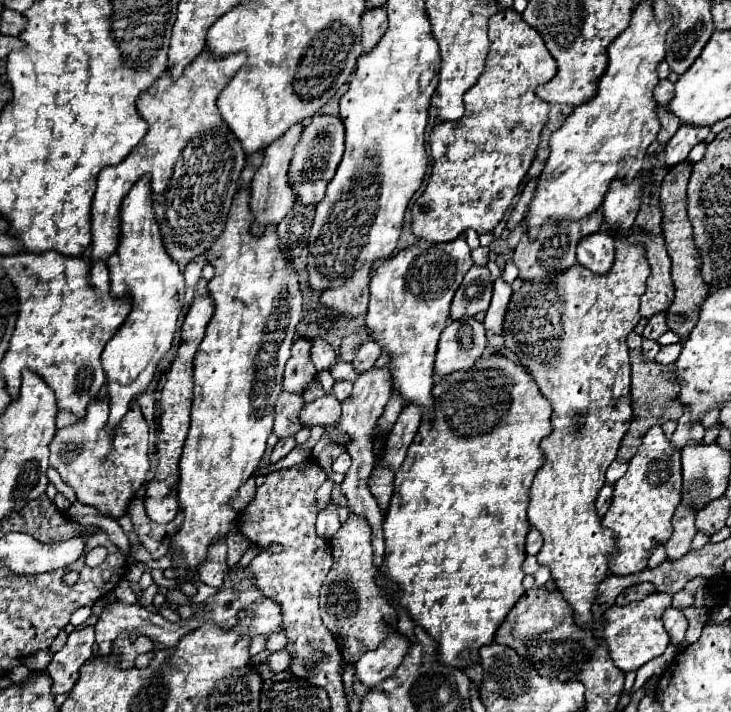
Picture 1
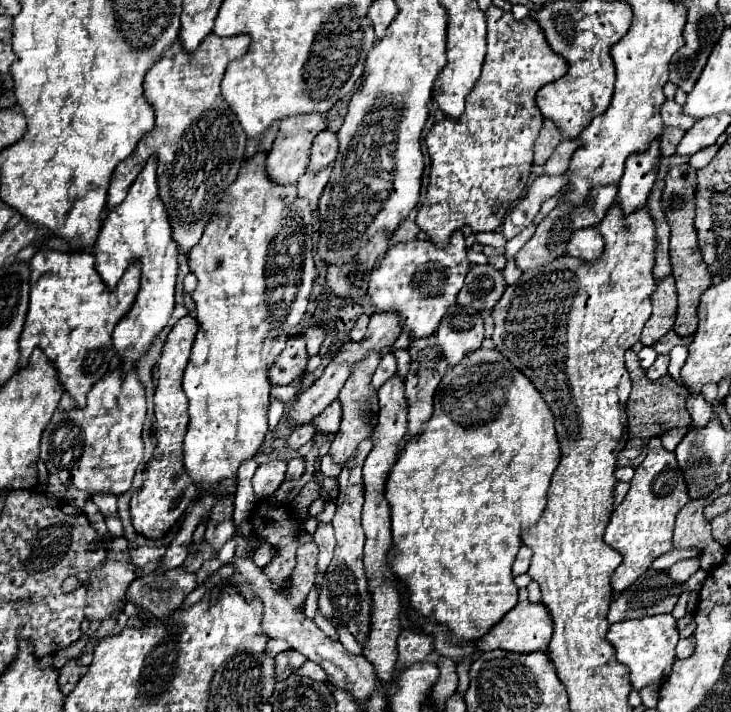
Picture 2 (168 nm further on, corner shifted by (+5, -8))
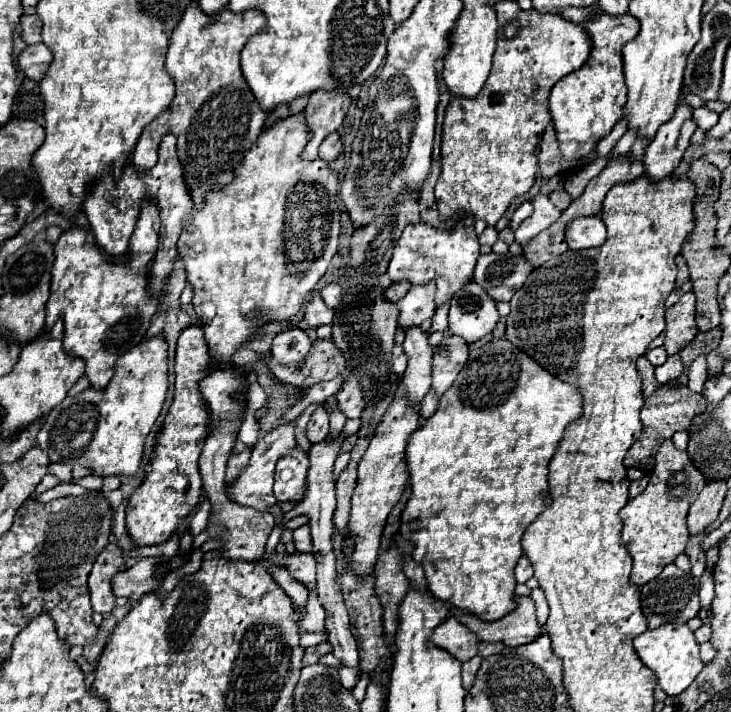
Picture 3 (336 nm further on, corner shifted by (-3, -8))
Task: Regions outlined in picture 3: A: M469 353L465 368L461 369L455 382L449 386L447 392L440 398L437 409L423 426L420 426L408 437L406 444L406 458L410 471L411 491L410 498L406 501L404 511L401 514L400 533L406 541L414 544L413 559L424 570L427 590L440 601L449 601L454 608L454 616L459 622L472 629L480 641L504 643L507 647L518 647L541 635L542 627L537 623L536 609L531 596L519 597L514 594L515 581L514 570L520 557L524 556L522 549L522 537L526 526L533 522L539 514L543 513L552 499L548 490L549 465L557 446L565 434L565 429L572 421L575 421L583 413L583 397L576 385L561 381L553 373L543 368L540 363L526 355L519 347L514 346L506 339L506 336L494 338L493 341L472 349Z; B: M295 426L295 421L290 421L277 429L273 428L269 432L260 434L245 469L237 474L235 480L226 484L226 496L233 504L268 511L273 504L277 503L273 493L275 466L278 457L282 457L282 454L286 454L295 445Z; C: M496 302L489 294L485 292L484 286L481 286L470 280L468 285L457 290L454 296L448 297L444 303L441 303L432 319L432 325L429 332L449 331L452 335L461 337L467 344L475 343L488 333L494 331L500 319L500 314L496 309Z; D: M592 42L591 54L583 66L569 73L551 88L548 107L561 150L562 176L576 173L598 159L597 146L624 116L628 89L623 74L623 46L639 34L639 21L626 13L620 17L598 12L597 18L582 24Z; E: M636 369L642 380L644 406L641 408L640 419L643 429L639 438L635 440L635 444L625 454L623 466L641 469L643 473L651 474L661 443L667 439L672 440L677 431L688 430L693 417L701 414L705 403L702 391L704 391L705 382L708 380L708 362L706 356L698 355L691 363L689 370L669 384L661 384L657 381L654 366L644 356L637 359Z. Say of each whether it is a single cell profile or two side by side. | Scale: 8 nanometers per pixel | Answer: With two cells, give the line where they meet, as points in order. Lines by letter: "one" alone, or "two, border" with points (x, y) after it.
A: two, border (514, 594), (515, 606), (506, 615), (494, 620), (483, 620), (473, 612), (454, 608)
B: one
C: two, border (452, 296), (447, 314), (448, 330)
D: one
E: two, border (686, 372), (687, 386), (694, 392), (701, 393)

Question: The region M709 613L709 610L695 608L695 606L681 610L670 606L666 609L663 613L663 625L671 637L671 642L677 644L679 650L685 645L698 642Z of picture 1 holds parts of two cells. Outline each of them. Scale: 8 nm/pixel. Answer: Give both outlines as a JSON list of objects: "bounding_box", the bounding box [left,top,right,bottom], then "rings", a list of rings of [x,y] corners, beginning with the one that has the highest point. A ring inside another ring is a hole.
[{"bounding_box":[663,606,688,650],"rings":[[[670,606],[663,613],[663,625],[671,637],[671,642],[677,644],[679,650],[683,649],[686,645],[685,636],[688,628],[686,616],[681,613],[681,610]]]},{"bounding_box":[681,606,710,644],"rings":[[[692,606],[690,608],[682,608],[681,613],[684,614],[688,620],[685,644],[694,644],[694,642],[698,642],[698,638],[701,637],[702,629],[704,628],[704,624],[706,624],[706,620],[708,620],[710,611]]]}]

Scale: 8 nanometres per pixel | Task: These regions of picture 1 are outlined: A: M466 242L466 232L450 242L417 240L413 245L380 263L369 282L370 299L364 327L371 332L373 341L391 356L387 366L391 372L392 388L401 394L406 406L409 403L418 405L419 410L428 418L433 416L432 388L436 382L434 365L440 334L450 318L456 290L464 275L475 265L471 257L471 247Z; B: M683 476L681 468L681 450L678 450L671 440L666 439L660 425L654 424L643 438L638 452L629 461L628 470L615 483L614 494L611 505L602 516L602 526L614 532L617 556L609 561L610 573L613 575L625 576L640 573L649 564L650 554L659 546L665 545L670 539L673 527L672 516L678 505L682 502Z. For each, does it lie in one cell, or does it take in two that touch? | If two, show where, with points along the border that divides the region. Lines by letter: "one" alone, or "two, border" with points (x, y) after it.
A: one
B: one

